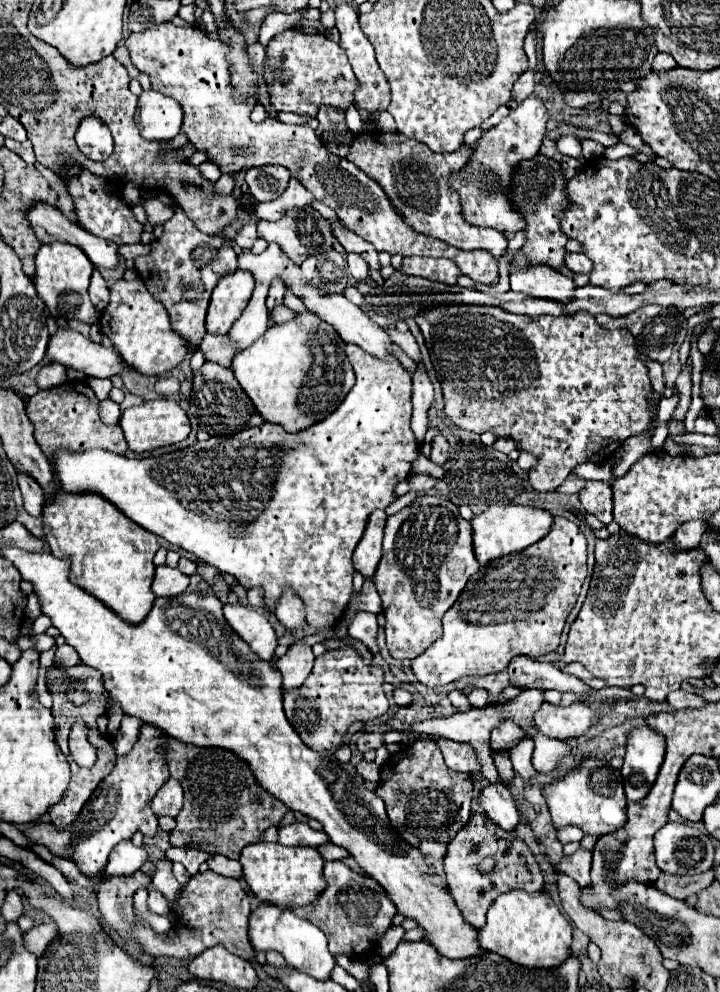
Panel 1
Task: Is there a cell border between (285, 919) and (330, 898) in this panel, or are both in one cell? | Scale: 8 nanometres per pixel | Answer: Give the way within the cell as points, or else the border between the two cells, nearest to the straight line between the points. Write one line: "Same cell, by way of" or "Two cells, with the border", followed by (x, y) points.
Two cells, with the border (293, 909), (299, 917), (314, 923), (324, 932), (328, 939), (330, 954), (333, 954), (335, 957)

